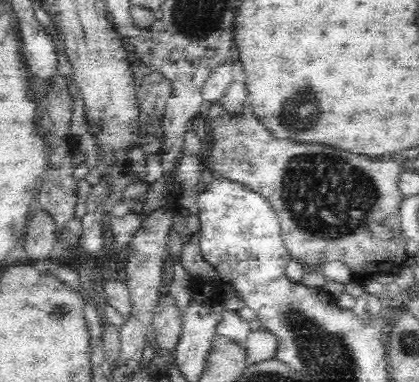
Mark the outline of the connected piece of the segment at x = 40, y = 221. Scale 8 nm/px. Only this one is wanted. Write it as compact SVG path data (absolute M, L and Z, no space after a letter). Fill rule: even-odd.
M38 210L36 215L27 221L24 234L26 262L34 262L38 259L50 257L54 249L54 231L54 221L44 211Z

